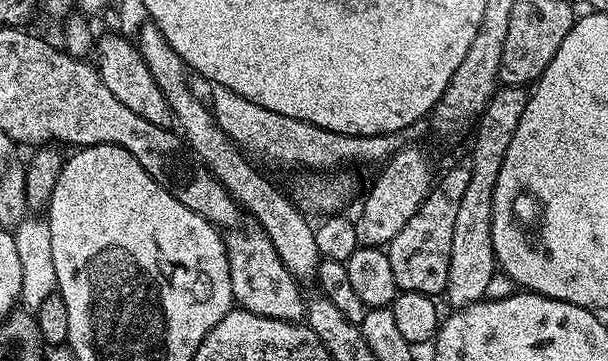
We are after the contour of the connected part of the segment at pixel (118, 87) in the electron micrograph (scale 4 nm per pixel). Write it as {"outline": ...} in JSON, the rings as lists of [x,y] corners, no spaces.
{"outline":[[[121,34],[105,35],[109,36],[99,36],[93,48],[93,64],[99,71],[101,82],[109,88],[118,102],[133,110],[138,117],[145,118],[156,126],[171,128],[173,117],[169,102],[161,86],[153,82],[153,74],[149,74],[149,66],[145,66],[138,47],[132,41],[130,44],[125,37],[117,36]]]}

